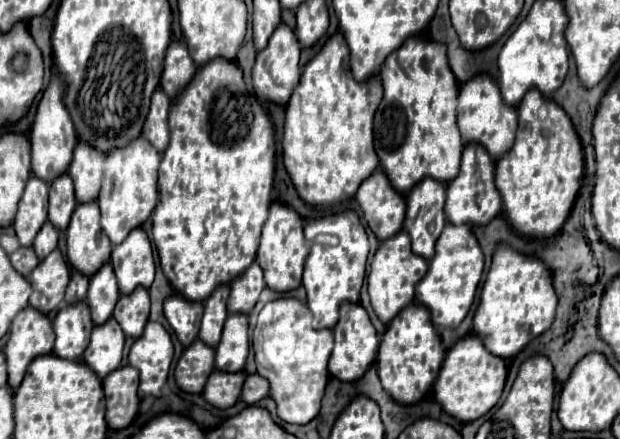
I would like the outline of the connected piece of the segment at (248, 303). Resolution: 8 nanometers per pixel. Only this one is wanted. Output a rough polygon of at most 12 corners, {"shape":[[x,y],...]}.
{"shape":[[254,261],[230,283],[228,311],[248,313],[266,287]]}

